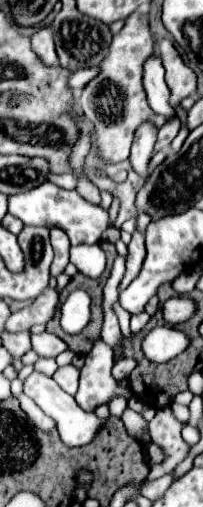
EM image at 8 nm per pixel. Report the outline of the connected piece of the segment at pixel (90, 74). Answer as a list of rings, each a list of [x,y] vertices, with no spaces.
[[[98,66],[76,70],[76,72],[74,72],[74,76],[72,76],[72,80],[70,80],[72,88],[74,88],[76,92],[80,92],[80,90],[90,82],[90,80],[94,80],[94,78],[98,76],[98,72],[100,72],[100,68],[98,68]]]

